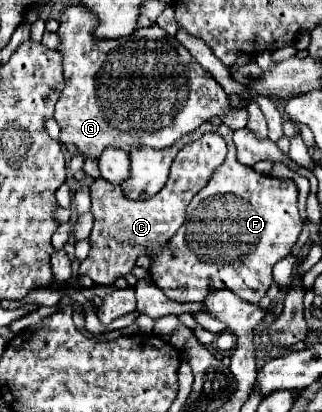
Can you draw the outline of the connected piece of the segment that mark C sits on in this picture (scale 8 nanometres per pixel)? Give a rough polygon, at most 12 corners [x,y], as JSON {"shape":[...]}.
{"shape":[[217,133],[177,153],[145,201],[91,183],[91,251],[79,275],[113,285],[159,253],[225,161]]}

